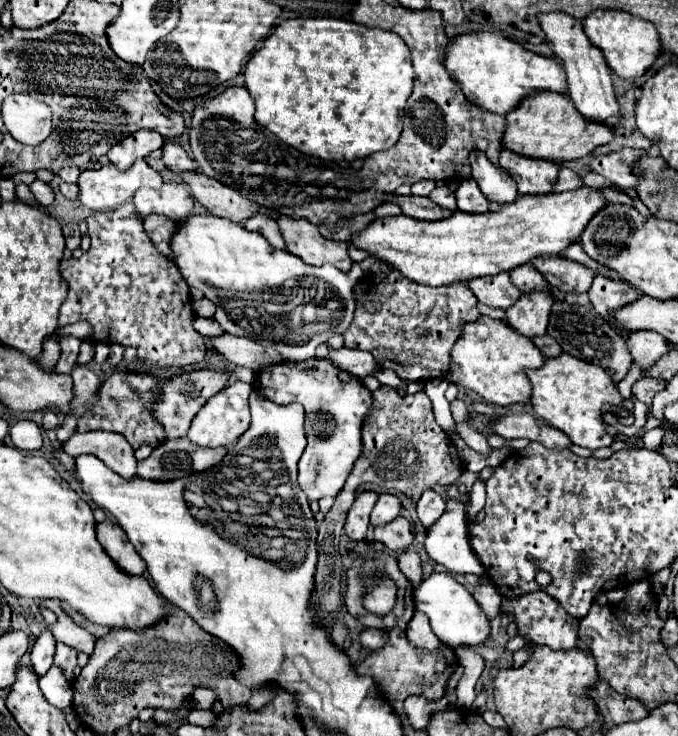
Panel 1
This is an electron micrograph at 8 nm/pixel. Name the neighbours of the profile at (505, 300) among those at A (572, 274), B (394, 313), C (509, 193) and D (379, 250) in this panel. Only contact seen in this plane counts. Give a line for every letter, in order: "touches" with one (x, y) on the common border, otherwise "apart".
A: apart
B: touches (472, 292)
C: apart
D: touches (488, 275)

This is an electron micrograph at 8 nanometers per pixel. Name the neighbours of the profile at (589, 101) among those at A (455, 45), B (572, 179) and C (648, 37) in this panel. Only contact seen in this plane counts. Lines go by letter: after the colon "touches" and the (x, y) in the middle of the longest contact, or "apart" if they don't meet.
A: touches (565, 74)
B: apart
C: touches (597, 46)

